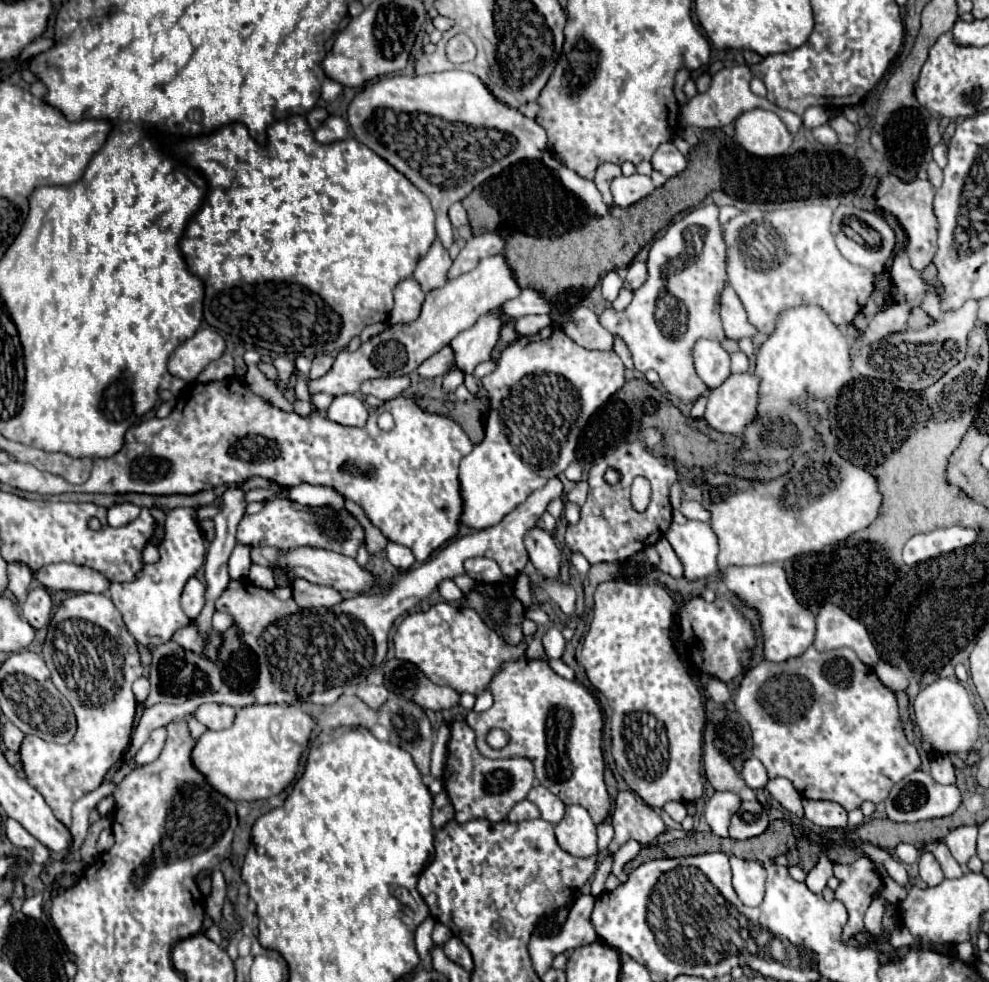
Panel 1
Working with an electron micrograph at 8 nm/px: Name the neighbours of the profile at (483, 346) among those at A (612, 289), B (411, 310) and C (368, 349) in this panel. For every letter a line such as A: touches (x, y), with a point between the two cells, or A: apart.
A: apart
B: apart
C: touches (473, 323)

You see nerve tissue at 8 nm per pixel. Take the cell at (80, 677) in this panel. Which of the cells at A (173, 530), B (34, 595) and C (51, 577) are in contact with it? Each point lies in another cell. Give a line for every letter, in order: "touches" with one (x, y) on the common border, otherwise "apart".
A: touches (121, 618)
B: touches (50, 616)
C: touches (86, 591)

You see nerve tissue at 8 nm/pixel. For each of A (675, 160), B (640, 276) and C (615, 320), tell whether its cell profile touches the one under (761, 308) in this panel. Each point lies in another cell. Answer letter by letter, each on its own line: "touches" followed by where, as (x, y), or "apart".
A: apart
B: apart
C: touches (725, 264)

